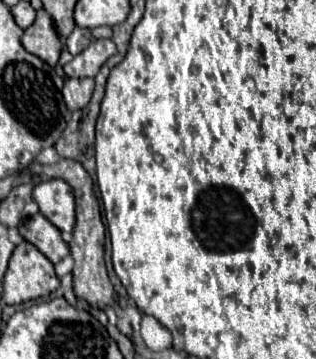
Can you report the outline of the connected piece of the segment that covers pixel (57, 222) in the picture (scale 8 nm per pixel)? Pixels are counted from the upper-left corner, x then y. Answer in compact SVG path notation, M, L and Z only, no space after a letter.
M63 179L39 181L33 189L33 199L39 205L39 211L59 229L73 231L75 225L75 199L71 187Z

